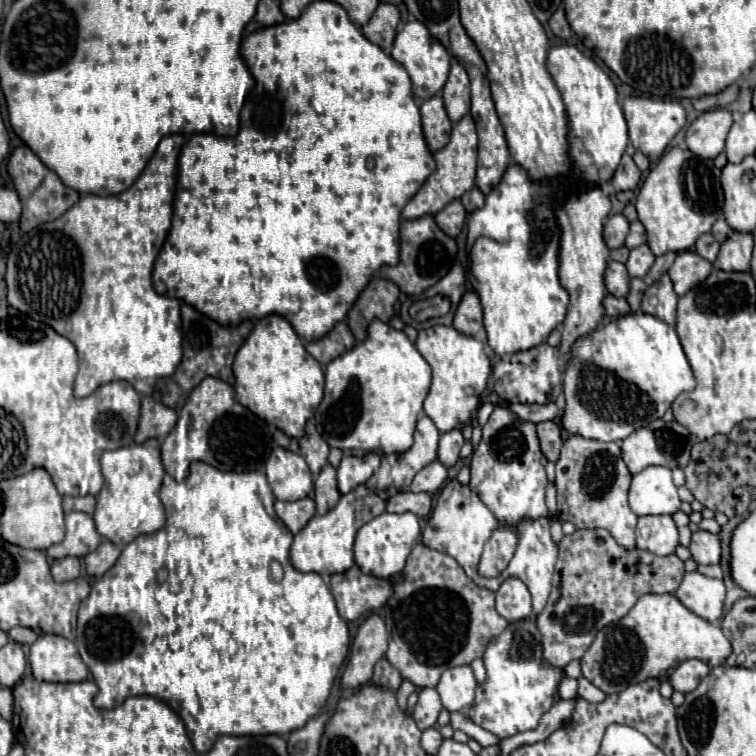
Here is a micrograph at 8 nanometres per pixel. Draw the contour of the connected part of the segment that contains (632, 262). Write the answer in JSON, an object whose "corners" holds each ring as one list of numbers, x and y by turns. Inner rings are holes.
{"corners":[[641,245,641,247,631,249,629,261,625,265,627,265,627,271,631,277,645,277,647,271,651,269,653,261,655,261,655,255,651,253,651,249,647,245]]}

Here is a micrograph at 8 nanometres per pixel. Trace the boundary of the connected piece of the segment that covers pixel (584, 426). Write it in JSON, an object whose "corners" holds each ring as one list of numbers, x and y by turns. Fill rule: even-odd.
{"corners":[[641,311,623,315,617,321,609,321,595,333,581,337,573,345,573,359,563,375,563,383,563,427,573,435,599,441,619,441,629,437,633,431,649,425,655,419,661,419,679,393,695,389,695,377,675,327]]}

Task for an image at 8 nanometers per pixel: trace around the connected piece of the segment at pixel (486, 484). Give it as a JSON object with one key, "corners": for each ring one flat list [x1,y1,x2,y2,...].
{"corners":[[497,405,489,421,483,425,483,437,479,447,471,457,471,491,479,495,485,507,497,517,499,527,493,531,485,543,483,557,479,563,479,573,485,577,499,575,511,561,517,545,517,525,525,519,539,519,547,515,545,507,545,467,539,463,543,457,539,449,539,439,535,433,535,423,521,421,509,407]]}

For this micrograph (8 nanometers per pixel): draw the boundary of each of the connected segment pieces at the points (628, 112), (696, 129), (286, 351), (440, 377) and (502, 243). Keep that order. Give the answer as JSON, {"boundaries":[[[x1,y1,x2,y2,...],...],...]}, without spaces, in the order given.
{"boundaries":[[[627,97,623,101,623,113,629,125,629,139,637,151,641,151,651,163,655,163,671,139,681,131,681,127,687,123,685,109,677,101,655,101,649,97]],[[713,109,701,113,687,129,687,147,707,159,715,159,725,149,727,133,733,125,733,117,727,109]],[[281,315,263,317,241,345,235,363,235,399,257,417,273,423,289,437,303,437,305,423,323,399,325,375,321,365,305,351,291,323]],[[433,325,429,329,419,331,417,349,433,369,433,383,423,403,425,415,437,425,441,433,469,423,473,411,479,407,481,395,487,387,487,379,491,373,491,363,483,353,483,343,471,335,459,333,455,327]],[[511,165,511,167,505,171,501,183,485,197,485,207,475,211,475,219,481,221,483,229,481,229,481,235,477,237,477,241,473,243,471,253,469,253,469,255,471,255,471,275,473,275,473,279,475,279,473,289,475,289,475,293,479,295,481,305,483,305,483,325,485,325,485,331,487,331,489,347,491,347,497,355,517,353,517,351,525,351,525,349,531,349,531,347,541,345,541,343,549,337,549,333,551,333,557,325,563,323,563,319,565,319,565,315,567,315,569,295,567,295,567,291,561,287,561,283,559,283,559,273,557,273,557,269,559,269,559,259,557,259,557,249,559,249,559,225,557,225,557,221,555,221,553,209,555,209,555,187,553,187,553,185,547,185,547,183,533,183,533,181,529,181,527,171,525,171,523,167]]]}

